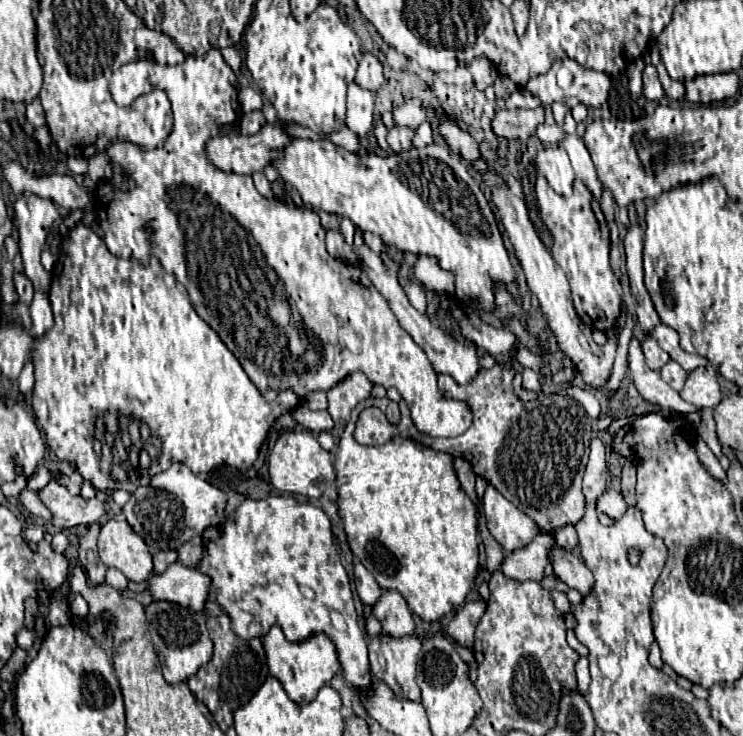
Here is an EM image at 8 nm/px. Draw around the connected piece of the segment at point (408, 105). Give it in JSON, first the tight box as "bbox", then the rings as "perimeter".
{"bbox":[393,100,427,128],"perimeter":[[[407,100],[403,106],[397,106],[393,110],[393,120],[397,126],[417,128],[427,120],[427,108],[419,100]]]}

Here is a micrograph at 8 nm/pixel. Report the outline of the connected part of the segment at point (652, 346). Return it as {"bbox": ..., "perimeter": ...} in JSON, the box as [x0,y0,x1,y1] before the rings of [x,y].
{"bbox":[641,336,669,370],"perimeter":[[[649,336],[643,340],[641,348],[643,348],[643,354],[645,354],[645,362],[647,362],[647,366],[651,370],[661,370],[669,362],[669,354],[663,352],[659,348],[659,344],[653,338],[649,338]]]}

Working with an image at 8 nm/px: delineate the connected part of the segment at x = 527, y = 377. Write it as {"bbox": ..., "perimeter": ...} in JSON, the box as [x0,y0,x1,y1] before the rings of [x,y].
{"bbox":[523,368,543,392],"perimeter":[[[525,368],[523,370],[523,388],[531,390],[531,392],[541,392],[543,390],[543,378],[539,372]]]}

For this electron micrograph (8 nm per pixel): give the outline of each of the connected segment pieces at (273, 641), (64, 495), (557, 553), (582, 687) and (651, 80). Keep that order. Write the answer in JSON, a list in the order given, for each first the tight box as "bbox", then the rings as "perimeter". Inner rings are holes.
[{"bbox":[263,626,341,704],"perimeter":[[[273,626],[263,636],[263,648],[267,654],[269,672],[283,684],[287,696],[297,704],[311,702],[319,688],[325,686],[341,668],[335,644],[325,634],[313,634],[301,642],[289,642],[279,626]]]},{"bbox":[39,478,103,528],"perimeter":[[[55,478],[43,486],[39,492],[39,498],[41,502],[49,508],[51,512],[51,524],[55,528],[73,528],[73,526],[79,526],[79,524],[95,524],[101,520],[103,516],[103,502],[99,502],[97,498],[91,498],[91,500],[85,500],[81,496],[71,496],[69,490],[59,484]]]},{"bbox":[551,548,593,596],"perimeter":[[[555,548],[551,552],[551,562],[553,562],[553,570],[555,574],[569,586],[579,590],[583,596],[589,596],[593,592],[593,574],[591,570],[583,564],[583,560],[579,560],[573,552],[567,552],[563,548]]]},{"bbox":[577,658,591,696],"perimeter":[[[581,658],[577,662],[577,684],[579,684],[579,692],[583,696],[587,696],[589,692],[589,682],[591,682],[591,674],[589,674],[589,660]]]},{"bbox":[643,64,659,100],"perimeter":[[[647,64],[645,70],[643,70],[643,96],[645,96],[647,100],[659,100],[659,98],[657,98],[659,78],[657,78],[657,72],[654,72],[655,69],[651,64]]]}]

